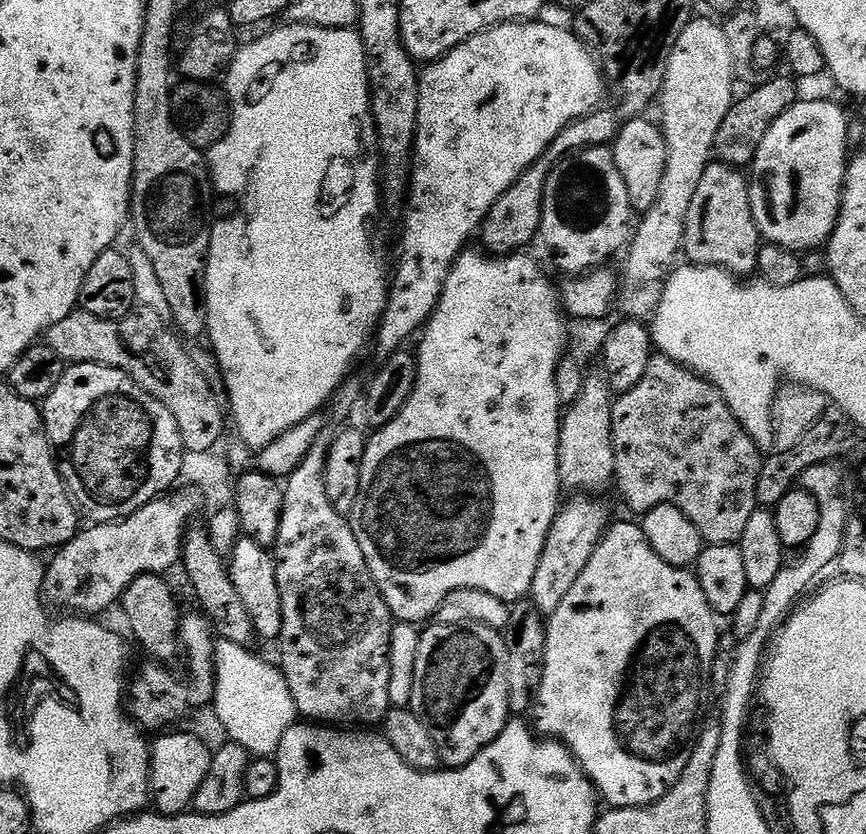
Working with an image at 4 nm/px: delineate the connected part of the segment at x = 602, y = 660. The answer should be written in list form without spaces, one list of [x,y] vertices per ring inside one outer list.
[[[619,522],[613,523],[610,528],[608,528],[607,532],[599,540],[600,543],[600,552],[596,552],[596,560],[592,560],[592,564],[588,563],[587,561],[583,561],[583,566],[588,569],[588,572],[581,569],[579,572],[580,584],[576,584],[576,588],[572,588],[572,596],[568,596],[567,600],[564,600],[564,604],[560,604],[560,612],[556,612],[556,616],[552,616],[552,624],[548,624],[548,668],[544,668],[544,688],[540,688],[540,700],[536,700],[536,716],[540,716],[540,728],[548,728],[548,738],[555,738],[559,743],[563,744],[565,748],[568,749],[569,752],[572,753],[575,761],[577,764],[580,765],[583,773],[585,776],[588,777],[589,781],[594,785],[595,791],[597,793],[600,792],[602,795],[605,796],[606,799],[609,801],[607,802],[609,805],[612,806],[619,806],[619,805],[635,805],[637,802],[643,801],[645,799],[644,796],[648,792],[648,787],[652,784],[652,773],[655,773],[657,769],[661,767],[661,764],[658,763],[656,760],[652,760],[650,762],[650,756],[646,754],[624,754],[622,750],[618,750],[618,746],[614,746],[612,744],[612,734],[610,734],[610,730],[606,730],[606,708],[608,708],[608,704],[610,704],[610,694],[612,694],[612,684],[616,682],[616,676],[624,670],[624,664],[626,664],[626,660],[632,660],[632,658],[626,658],[626,654],[630,652],[630,646],[626,646],[630,640],[634,640],[634,636],[638,634],[638,630],[658,630],[658,628],[676,628],[676,630],[682,630],[682,632],[686,632],[689,634],[690,626],[692,626],[692,612],[696,612],[696,608],[700,608],[700,592],[696,592],[696,584],[692,584],[692,580],[688,580],[688,576],[680,576],[680,572],[672,572],[672,564],[667,564],[661,558],[659,554],[657,554],[654,549],[648,544],[648,541],[644,539],[644,532],[640,528],[639,523],[633,522],[633,524],[619,524]]]

